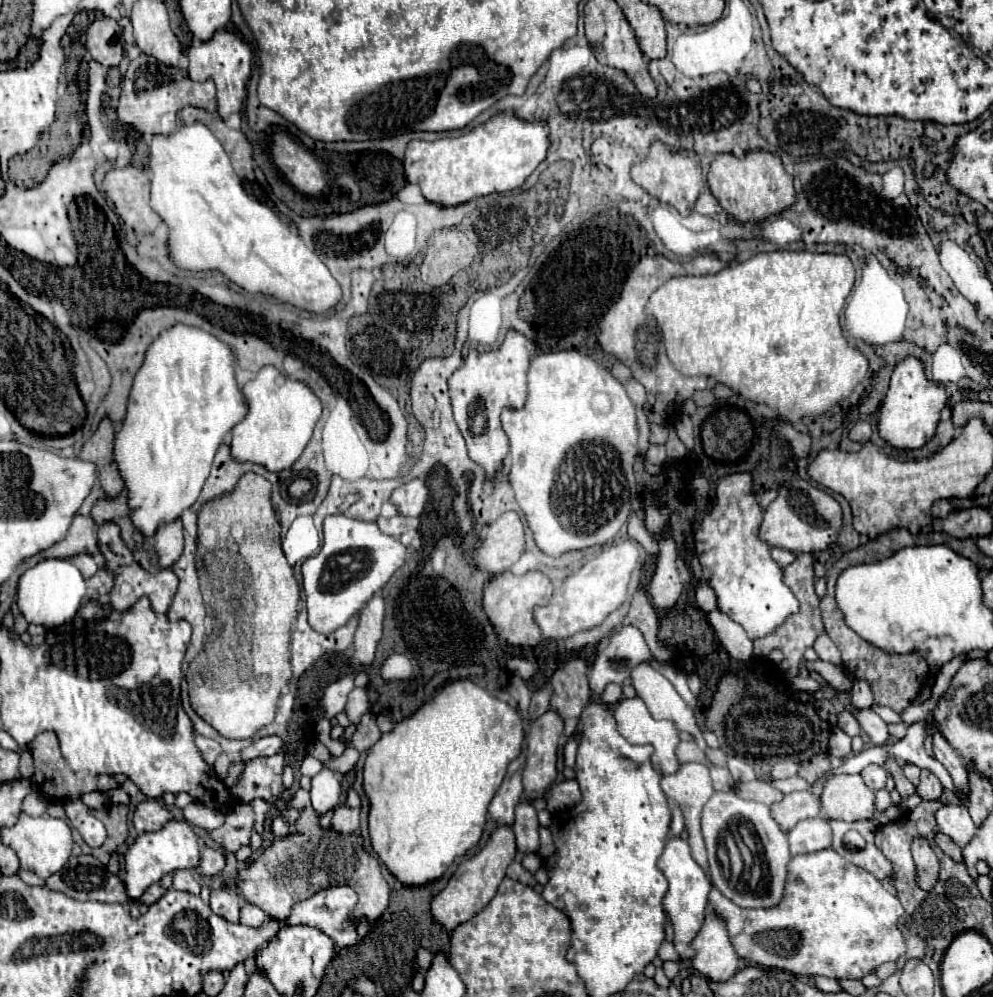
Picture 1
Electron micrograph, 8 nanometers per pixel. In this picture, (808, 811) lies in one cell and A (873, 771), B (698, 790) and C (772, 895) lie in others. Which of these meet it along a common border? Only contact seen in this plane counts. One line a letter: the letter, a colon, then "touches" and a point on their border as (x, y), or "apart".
A: apart
B: apart
C: touches (775, 821)

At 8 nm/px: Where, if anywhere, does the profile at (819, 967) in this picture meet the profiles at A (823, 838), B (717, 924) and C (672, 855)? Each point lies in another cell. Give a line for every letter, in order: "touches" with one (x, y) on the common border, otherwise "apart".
A: touches (811, 852)
B: touches (726, 932)
C: touches (707, 896)

